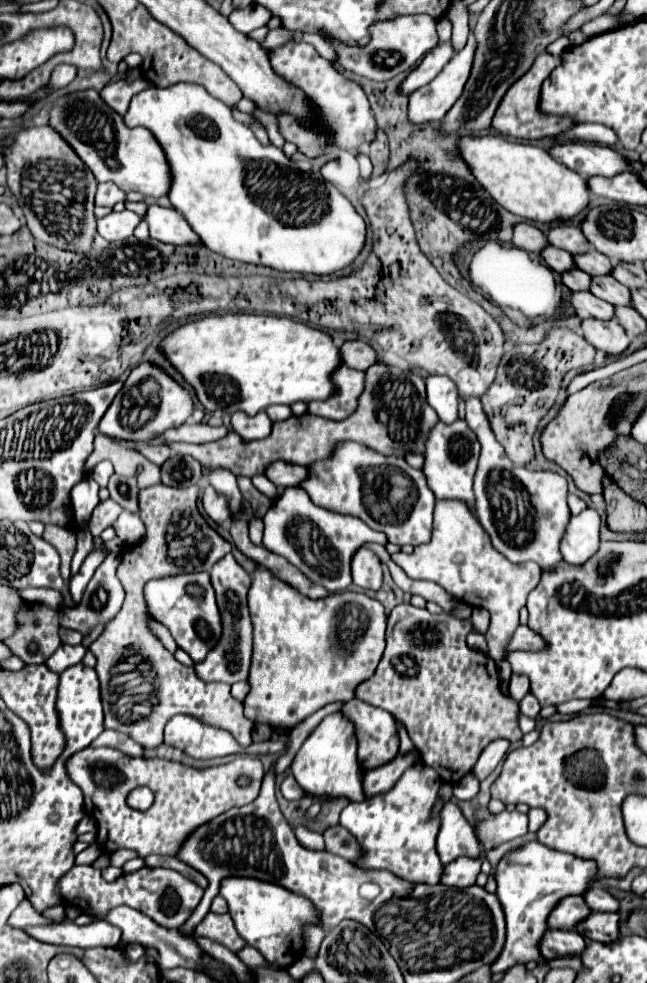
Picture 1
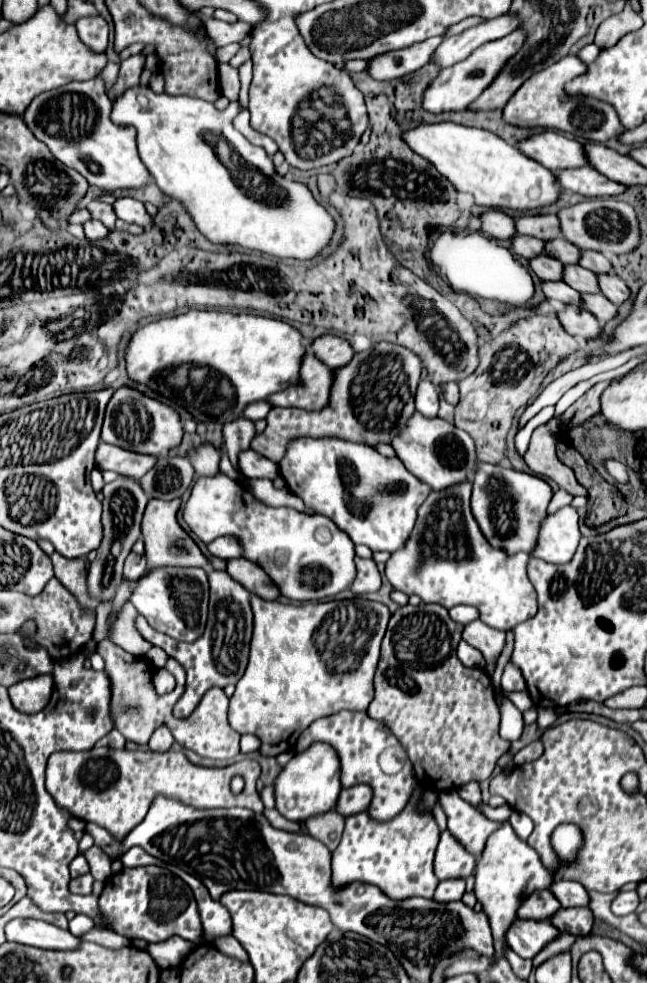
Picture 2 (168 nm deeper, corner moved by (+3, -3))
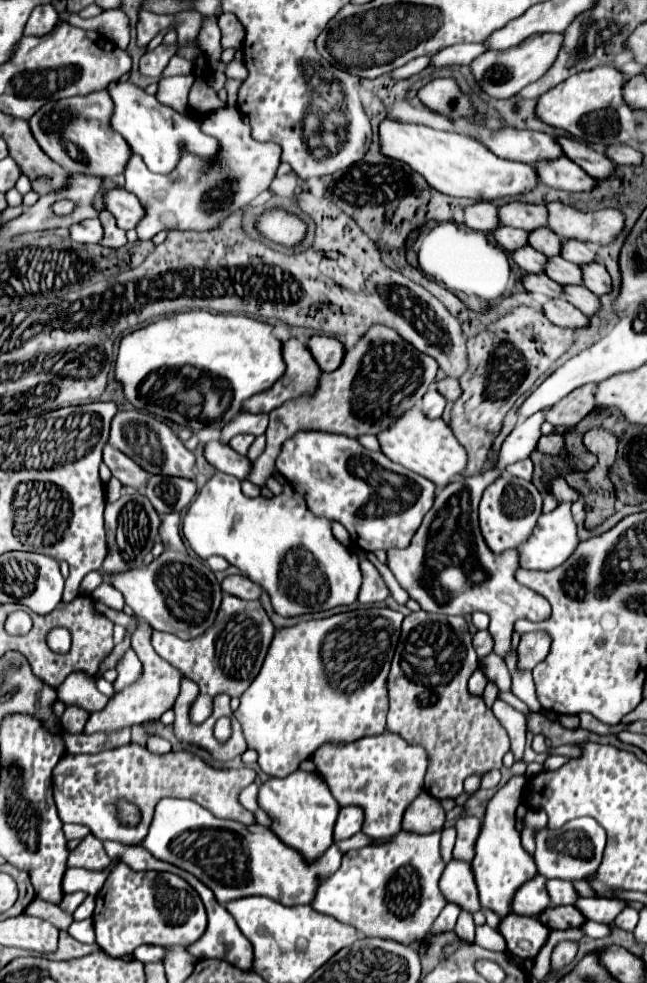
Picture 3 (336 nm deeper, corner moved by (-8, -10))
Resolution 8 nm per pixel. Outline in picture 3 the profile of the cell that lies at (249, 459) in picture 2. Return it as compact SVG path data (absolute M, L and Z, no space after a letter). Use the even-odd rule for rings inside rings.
M209 441L205 443L205 449L203 449L203 455L209 463L213 463L221 473L227 473L227 475L233 475L237 479L243 481L243 477L247 477L249 469L251 469L251 463L247 457L235 453L229 445L221 443L221 441Z

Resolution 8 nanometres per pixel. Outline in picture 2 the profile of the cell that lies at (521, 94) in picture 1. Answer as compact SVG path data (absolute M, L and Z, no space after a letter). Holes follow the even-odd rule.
M574 54L562 58L560 62L532 74L516 92L514 96L508 100L508 104L504 106L504 122L518 126L518 128L550 128L550 130L560 130L566 134L576 136L578 140L584 142L600 142L604 144L606 140L614 138L616 134L620 134L624 128L620 126L616 112L600 100L594 98L584 98L584 96L566 96L564 94L564 84L582 74L586 70L586 64L580 62Z

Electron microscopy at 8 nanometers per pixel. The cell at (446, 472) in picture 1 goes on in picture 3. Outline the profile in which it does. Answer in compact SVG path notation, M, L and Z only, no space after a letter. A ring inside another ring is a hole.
M411 407L403 411L391 425L389 429L381 431L377 435L381 451L393 461L409 471L415 471L429 481L433 481L439 489L443 489L455 475L461 475L465 465L467 465L467 453L463 453L463 447L459 441L455 441L455 435L451 433L449 425L439 417L439 419L429 419L421 413L419 407Z

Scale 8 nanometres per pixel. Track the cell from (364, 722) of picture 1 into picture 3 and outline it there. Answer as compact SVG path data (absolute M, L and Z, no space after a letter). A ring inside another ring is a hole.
M381 733L363 737L351 745L323 745L313 755L313 763L327 777L331 795L341 807L357 805L363 809L363 833L371 839L393 837L401 831L401 819L411 801L423 791L423 777L427 771L427 753L423 747L407 745L399 735ZM397 763L403 767L397 769Z

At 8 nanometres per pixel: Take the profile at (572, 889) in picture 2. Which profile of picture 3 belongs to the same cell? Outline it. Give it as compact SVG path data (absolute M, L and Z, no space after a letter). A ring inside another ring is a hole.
M547 879L547 893L549 893L549 903L559 907L559 905L573 905L575 899L579 897L577 891L569 881L563 879Z

